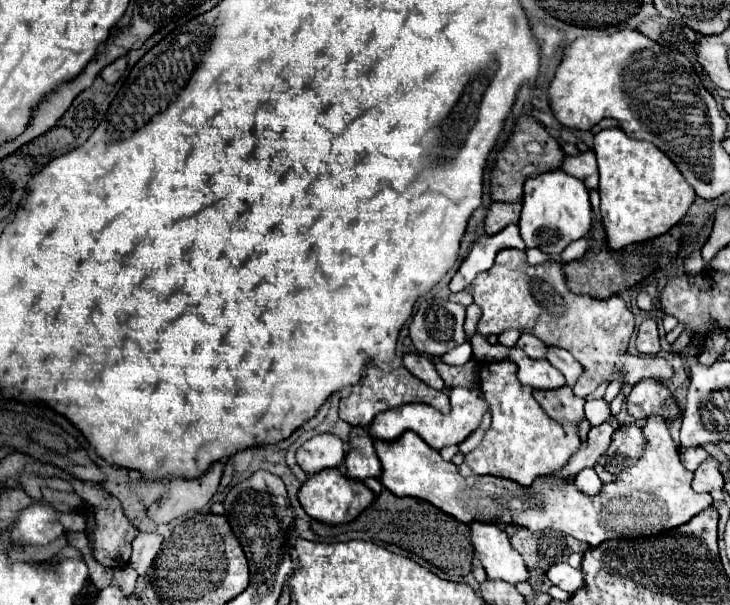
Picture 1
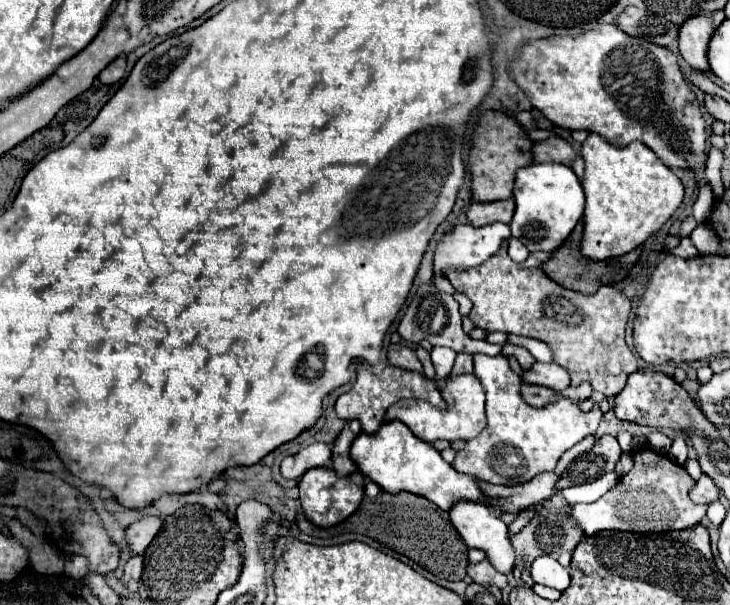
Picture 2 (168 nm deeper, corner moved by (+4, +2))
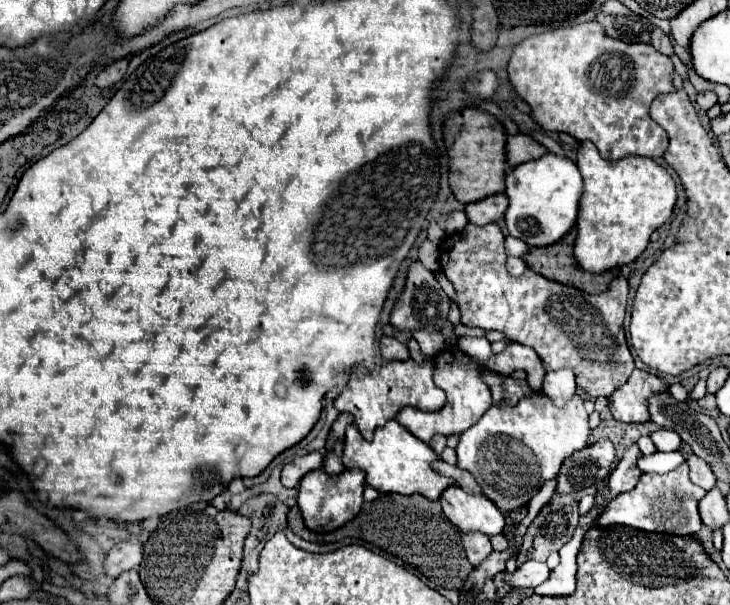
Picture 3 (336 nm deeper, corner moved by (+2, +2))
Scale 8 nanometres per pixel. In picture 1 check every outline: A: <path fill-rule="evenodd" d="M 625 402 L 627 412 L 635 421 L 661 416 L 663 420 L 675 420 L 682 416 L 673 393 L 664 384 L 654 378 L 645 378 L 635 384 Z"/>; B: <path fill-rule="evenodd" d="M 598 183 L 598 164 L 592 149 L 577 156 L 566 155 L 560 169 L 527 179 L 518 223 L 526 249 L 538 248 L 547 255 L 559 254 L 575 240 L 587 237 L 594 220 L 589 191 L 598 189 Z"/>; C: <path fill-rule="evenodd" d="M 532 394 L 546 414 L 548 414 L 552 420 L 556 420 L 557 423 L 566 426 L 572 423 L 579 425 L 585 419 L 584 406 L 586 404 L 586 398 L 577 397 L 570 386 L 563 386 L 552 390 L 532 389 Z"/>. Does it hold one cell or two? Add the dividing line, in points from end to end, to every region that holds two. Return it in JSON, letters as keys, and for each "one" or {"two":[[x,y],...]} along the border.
{"A":"one","B":{"two":[[560,168],[562,171],[580,179],[588,191]]},"C":"one"}

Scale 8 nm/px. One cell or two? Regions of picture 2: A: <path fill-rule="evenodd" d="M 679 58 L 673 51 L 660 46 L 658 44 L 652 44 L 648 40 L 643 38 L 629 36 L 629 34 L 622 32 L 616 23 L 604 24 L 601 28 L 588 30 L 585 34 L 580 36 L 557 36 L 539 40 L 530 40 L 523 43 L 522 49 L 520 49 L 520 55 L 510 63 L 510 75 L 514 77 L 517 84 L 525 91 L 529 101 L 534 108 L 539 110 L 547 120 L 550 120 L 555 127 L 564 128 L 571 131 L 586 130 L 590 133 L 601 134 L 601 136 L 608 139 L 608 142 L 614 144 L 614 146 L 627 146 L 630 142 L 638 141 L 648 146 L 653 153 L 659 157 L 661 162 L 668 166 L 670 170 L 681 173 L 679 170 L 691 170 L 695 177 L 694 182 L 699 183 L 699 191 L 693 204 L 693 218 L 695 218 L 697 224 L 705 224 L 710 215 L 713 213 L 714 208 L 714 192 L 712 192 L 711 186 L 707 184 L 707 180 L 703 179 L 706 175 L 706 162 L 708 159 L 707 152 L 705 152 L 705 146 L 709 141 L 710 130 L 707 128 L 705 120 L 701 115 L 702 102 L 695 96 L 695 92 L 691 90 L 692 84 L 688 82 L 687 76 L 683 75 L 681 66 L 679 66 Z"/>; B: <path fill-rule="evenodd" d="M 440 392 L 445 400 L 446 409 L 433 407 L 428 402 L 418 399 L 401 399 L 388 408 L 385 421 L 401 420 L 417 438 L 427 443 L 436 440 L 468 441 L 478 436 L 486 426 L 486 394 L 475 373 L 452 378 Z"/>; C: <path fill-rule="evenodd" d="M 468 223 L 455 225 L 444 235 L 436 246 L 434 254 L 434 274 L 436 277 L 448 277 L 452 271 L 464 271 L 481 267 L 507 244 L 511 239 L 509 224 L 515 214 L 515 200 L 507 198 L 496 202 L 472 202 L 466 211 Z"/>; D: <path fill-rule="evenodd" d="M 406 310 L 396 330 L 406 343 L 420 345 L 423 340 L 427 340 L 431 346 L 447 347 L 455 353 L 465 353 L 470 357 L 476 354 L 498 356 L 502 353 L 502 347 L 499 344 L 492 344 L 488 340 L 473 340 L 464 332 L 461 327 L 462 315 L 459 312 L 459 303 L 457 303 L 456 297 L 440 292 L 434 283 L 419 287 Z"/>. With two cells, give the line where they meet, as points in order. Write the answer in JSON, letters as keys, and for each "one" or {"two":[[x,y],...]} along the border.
{"A":"one","B":"one","C":{"two":[[467,223],[476,227],[495,221],[508,224]]},"D":"one"}

